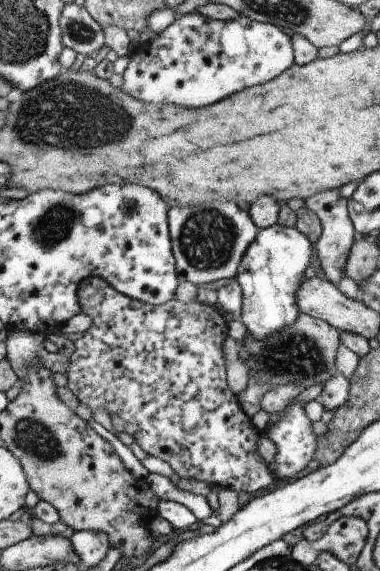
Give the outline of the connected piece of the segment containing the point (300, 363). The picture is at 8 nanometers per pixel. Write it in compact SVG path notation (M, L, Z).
M299 314L290 326L272 332L266 338L252 338L246 332L240 346L246 352L244 364L248 368L248 383L239 393L240 407L247 416L253 416L260 409L260 402L268 390L284 384L302 386L305 391L321 386L335 374L336 348L340 344L340 333L322 320Z

